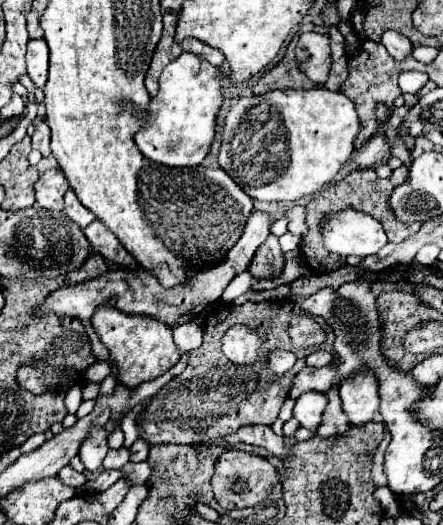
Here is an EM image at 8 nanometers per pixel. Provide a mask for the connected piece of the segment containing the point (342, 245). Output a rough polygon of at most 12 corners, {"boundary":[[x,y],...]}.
{"boundary":[[354,207],[320,221],[324,247],[368,257],[388,243],[382,225]]}

